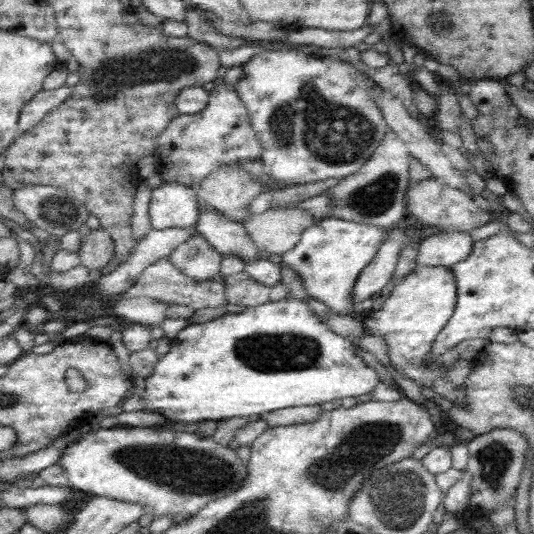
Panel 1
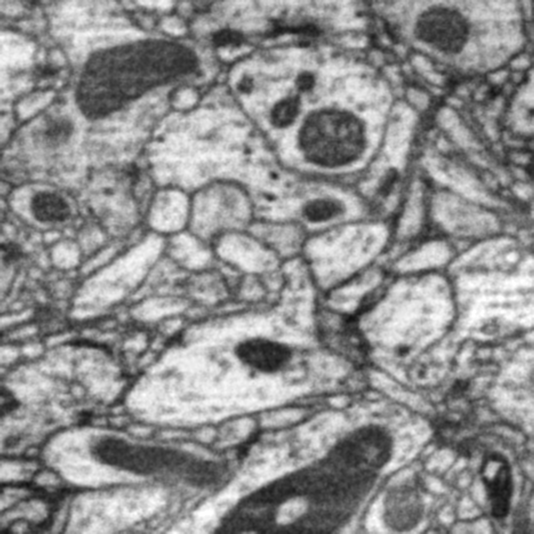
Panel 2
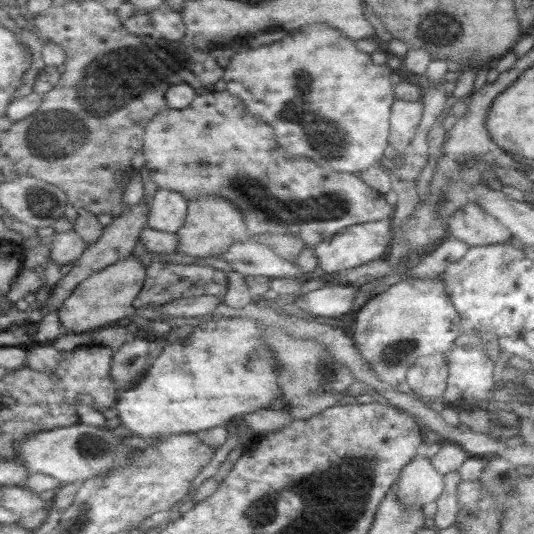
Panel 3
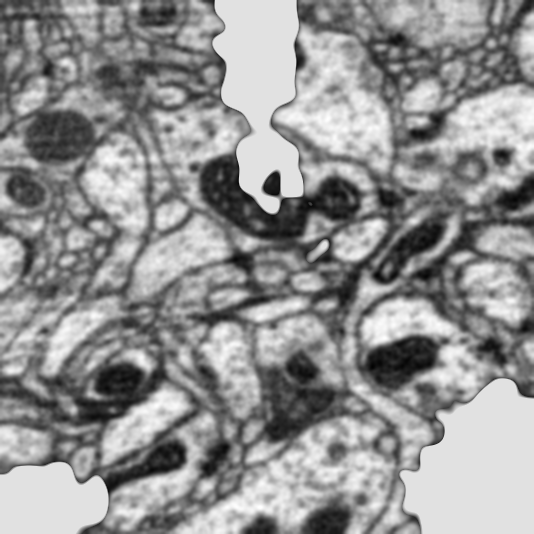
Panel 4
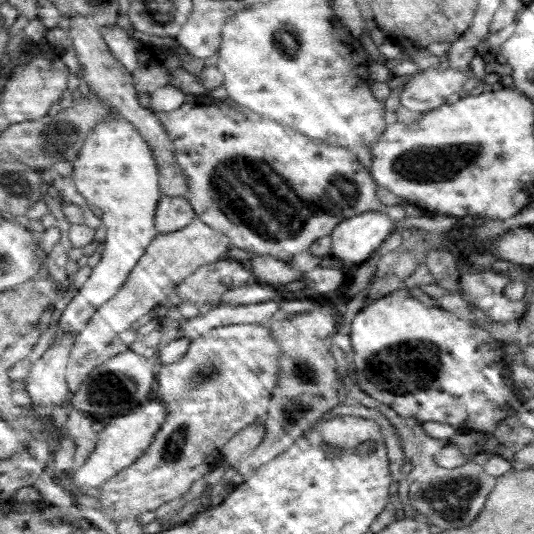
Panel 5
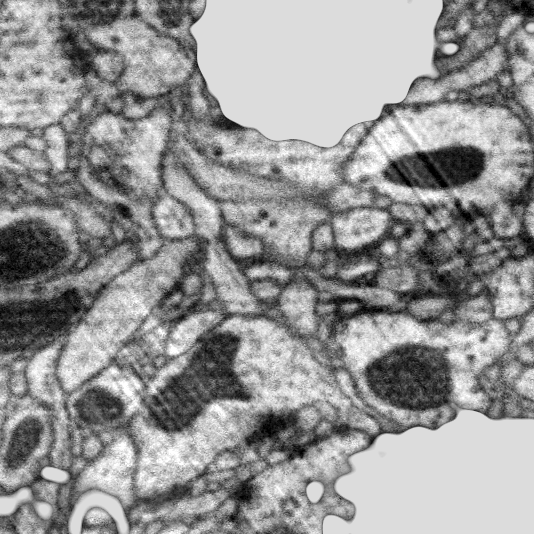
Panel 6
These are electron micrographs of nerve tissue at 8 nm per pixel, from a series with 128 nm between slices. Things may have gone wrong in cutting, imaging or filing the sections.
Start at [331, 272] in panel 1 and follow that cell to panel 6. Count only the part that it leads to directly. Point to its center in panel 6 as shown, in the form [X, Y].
[358, 229]

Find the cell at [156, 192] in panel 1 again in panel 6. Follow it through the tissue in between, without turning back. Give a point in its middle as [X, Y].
[176, 222]

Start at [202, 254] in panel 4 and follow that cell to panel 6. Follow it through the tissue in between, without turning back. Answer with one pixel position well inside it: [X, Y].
[124, 307]

